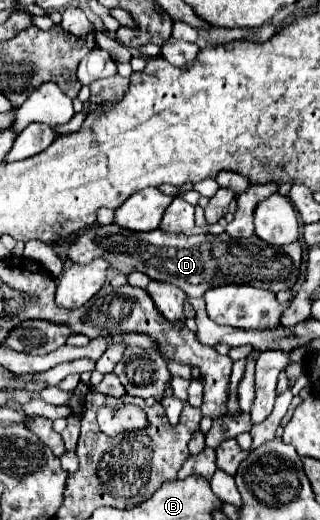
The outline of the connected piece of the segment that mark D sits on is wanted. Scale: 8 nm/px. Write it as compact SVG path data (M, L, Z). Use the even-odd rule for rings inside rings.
M117 224L93 226L85 230L69 248L69 258L77 264L89 264L95 258L105 258L111 268L121 274L135 270L147 274L151 280L163 280L179 286L187 296L203 296L209 288L225 284L249 284L271 292L293 288L301 268L301 246L299 242L273 248L261 238L251 236L247 240L235 240L223 234L167 234L163 230L133 232Z

